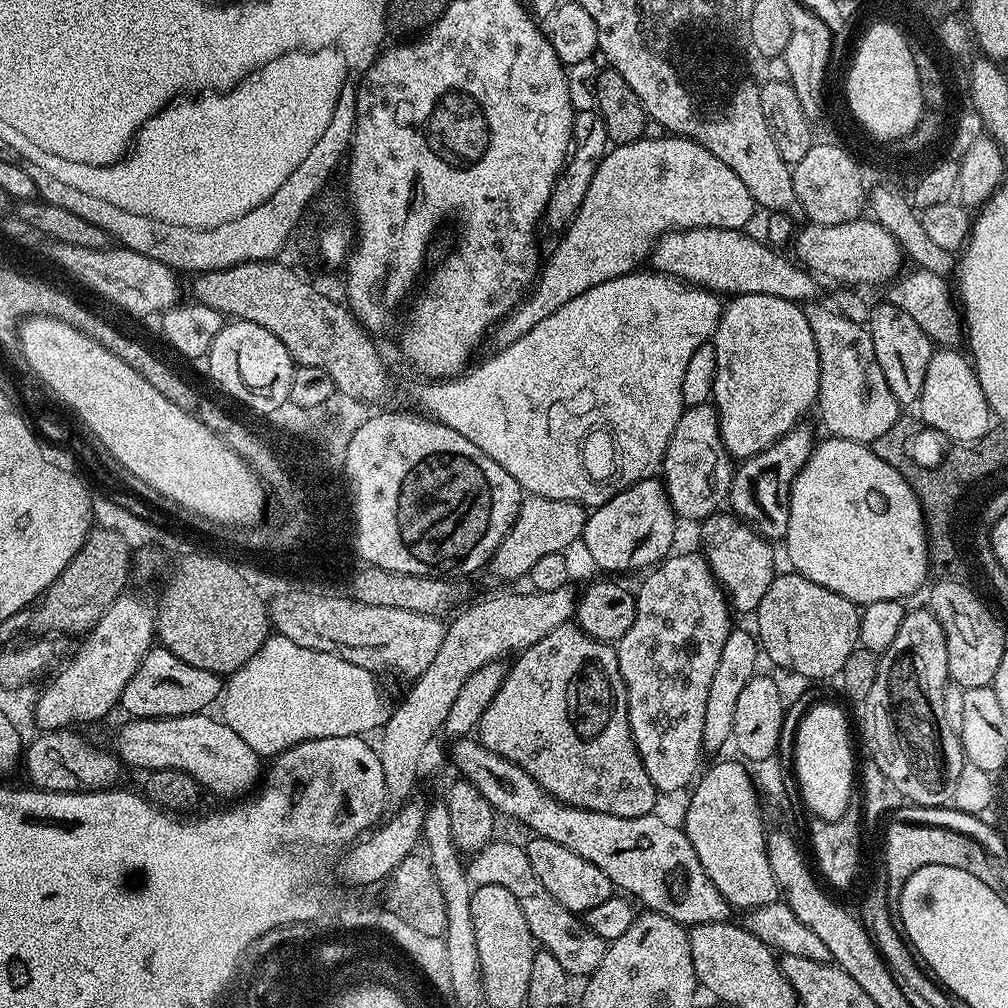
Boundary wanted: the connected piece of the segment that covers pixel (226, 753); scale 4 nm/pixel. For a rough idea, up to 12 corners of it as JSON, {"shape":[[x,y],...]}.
{"shape":[[214,715],[129,719],[115,755],[240,798],[261,757]]}

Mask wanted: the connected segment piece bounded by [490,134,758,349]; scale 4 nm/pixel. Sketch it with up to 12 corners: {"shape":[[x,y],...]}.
{"shape":[[697,140],[599,157],[582,206],[497,349],[637,271],[677,228],[744,230],[758,205]]}

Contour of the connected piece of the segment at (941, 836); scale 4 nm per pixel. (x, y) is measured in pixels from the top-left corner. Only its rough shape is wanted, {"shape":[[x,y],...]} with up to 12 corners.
{"shape":[[946,828],[892,832],[895,878],[922,866],[954,866],[1003,893],[997,861],[965,834]]}

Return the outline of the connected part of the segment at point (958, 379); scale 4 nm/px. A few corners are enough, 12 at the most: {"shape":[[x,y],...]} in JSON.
{"shape":[[933,351],[918,407],[933,433],[963,442],[990,409],[971,359]]}

